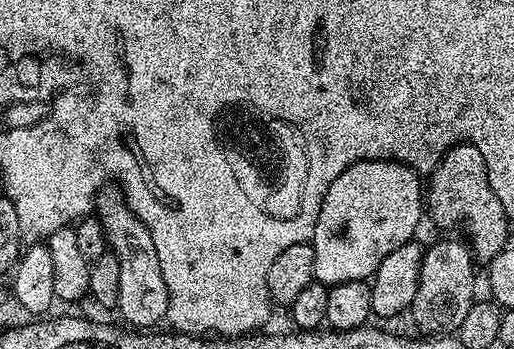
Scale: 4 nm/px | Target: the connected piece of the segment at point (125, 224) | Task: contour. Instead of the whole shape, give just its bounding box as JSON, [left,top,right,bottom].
[96,192,168,328]

